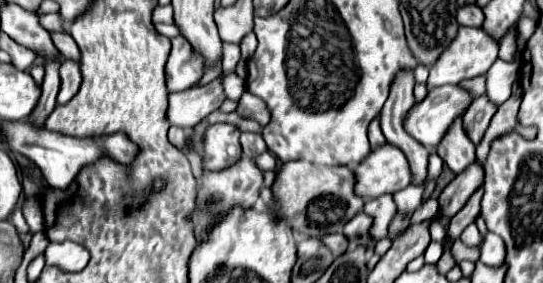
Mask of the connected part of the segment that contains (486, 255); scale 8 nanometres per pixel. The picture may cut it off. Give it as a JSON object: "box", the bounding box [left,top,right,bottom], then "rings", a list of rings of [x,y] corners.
{"box":[481,234,505,266],"rings":[[[487,234],[485,236],[485,244],[481,248],[481,258],[483,264],[487,266],[503,266],[505,264],[505,246],[503,246],[503,238],[499,238],[497,234]]]}

